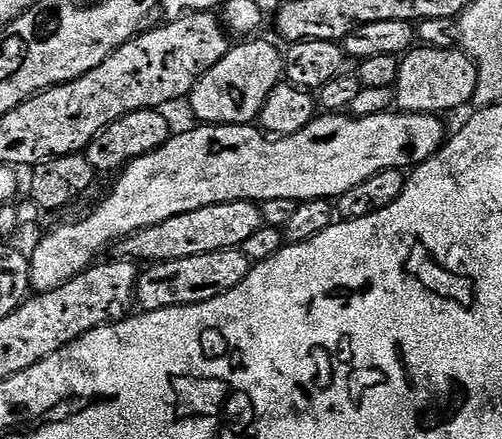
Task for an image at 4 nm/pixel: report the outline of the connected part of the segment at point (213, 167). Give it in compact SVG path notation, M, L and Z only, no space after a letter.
M390 112L379 116L354 118L348 113L322 113L314 118L307 128L295 132L286 138L266 136L256 125L211 126L194 125L194 130L185 130L182 134L174 133L155 152L144 154L130 162L124 170L116 175L117 183L113 191L78 222L69 222L58 230L53 230L37 247L31 251L29 258L30 287L34 291L54 290L67 280L85 273L102 257L105 249L112 247L128 234L139 232L148 226L163 224L171 216L183 212L195 212L195 208L207 208L224 202L270 202L287 200L303 203L317 199L336 200L347 193L355 184L363 184L375 172L384 170L405 170L416 168L440 150L446 141L445 126L435 114L407 114Z

